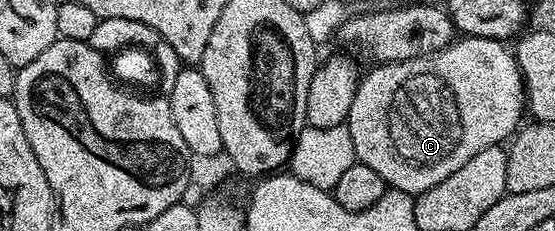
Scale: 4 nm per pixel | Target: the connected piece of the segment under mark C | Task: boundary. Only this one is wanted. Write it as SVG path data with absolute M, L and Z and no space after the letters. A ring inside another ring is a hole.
M462 36L460 39L454 39L445 49L435 51L431 55L423 55L419 59L410 61L381 63L373 67L377 69L371 70L366 77L364 74L358 82L347 118L347 124L351 131L351 143L355 143L355 155L358 162L371 167L371 171L376 171L385 180L388 188L416 195L435 187L435 183L443 183L443 179L447 179L447 175L451 175L451 171L459 171L459 167L463 167L463 163L467 163L467 159L471 159L471 155L483 151L483 147L508 142L518 132L519 126L522 124L521 112L523 114L526 112L527 98L525 83L521 69L517 66L514 50L510 46L508 49L505 45L508 44L502 43L496 37Z

